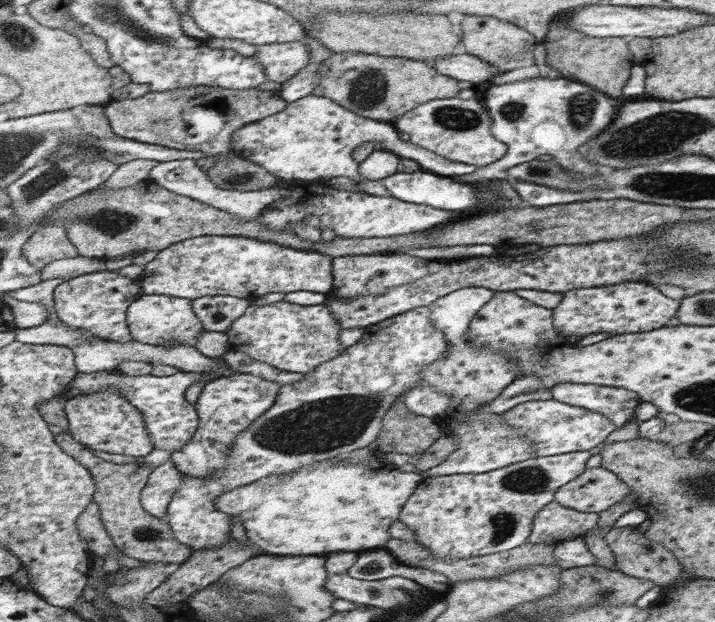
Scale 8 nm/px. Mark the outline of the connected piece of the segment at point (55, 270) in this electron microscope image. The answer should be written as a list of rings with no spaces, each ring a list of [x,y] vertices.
[[[80,255],[78,258],[62,259],[52,262],[52,264],[44,269],[43,280],[52,280],[52,278],[70,280],[70,278],[76,278],[80,275],[98,271],[108,271],[106,260]]]

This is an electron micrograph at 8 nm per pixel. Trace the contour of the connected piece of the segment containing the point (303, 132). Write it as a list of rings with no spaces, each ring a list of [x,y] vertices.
[[[314,93],[287,104],[282,113],[241,128],[233,139],[234,149],[246,153],[246,158],[261,164],[282,179],[296,182],[332,179],[335,176],[347,176],[357,183],[366,180],[361,174],[354,152],[362,144],[369,143],[376,143],[378,148],[393,152],[399,157],[415,160],[424,171],[444,177],[474,174],[478,167],[448,160],[410,141],[401,140],[398,130],[391,122],[363,118],[333,99],[318,94],[314,96]]]

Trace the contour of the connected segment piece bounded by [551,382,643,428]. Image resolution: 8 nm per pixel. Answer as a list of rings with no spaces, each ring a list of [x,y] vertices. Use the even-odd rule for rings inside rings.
[[[564,382],[554,386],[551,391],[553,398],[560,402],[608,416],[616,428],[634,419],[636,408],[643,402],[636,392],[612,386]]]

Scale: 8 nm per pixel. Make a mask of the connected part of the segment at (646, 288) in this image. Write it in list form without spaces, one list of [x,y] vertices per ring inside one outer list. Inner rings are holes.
[[[644,281],[574,289],[566,291],[561,304],[553,308],[554,326],[562,337],[576,334],[583,338],[597,332],[608,332],[610,336],[643,333],[668,327],[680,305],[681,300],[666,297],[654,285]]]

